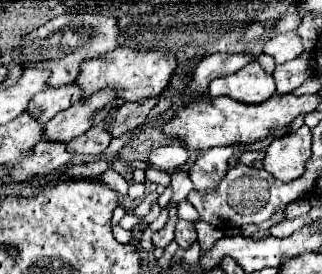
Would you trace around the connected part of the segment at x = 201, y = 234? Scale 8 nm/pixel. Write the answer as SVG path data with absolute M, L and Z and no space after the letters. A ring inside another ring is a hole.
M200 219L194 223L194 227L196 227L198 243L200 243L202 249L210 249L210 247L224 235L224 231L220 231L220 229L216 229L216 227L212 227L212 225L200 221Z

